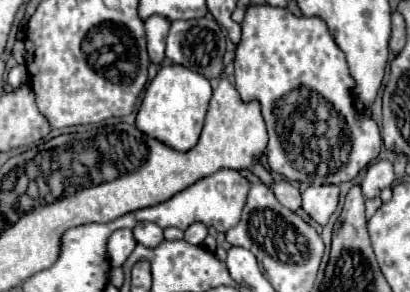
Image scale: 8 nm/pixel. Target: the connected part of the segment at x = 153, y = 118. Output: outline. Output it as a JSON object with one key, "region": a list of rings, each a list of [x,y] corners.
{"region":[[[167,63],[159,69],[155,79],[145,89],[141,107],[137,111],[137,129],[149,137],[159,139],[175,151],[189,151],[197,145],[207,105],[211,99],[209,79],[175,63]]]}

